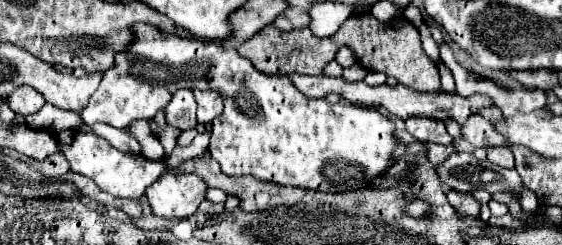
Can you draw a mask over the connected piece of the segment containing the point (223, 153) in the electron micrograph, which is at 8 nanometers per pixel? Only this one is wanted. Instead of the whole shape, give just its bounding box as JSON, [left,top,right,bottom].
[82,24,396,192]

